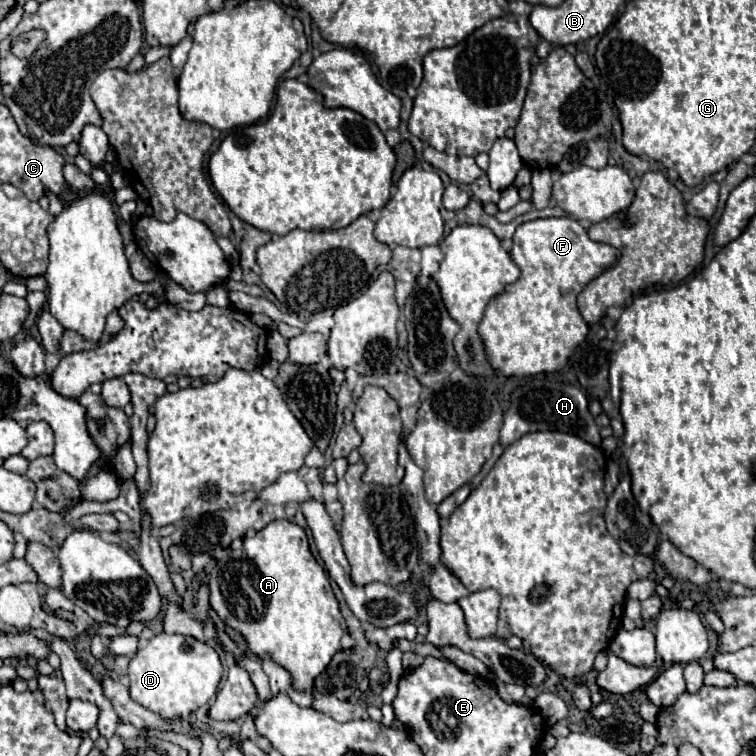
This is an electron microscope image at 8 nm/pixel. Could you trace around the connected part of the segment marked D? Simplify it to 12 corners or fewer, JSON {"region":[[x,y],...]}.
{"region":[[160,632],[130,662],[130,696],[174,720],[216,694],[214,646]]}

